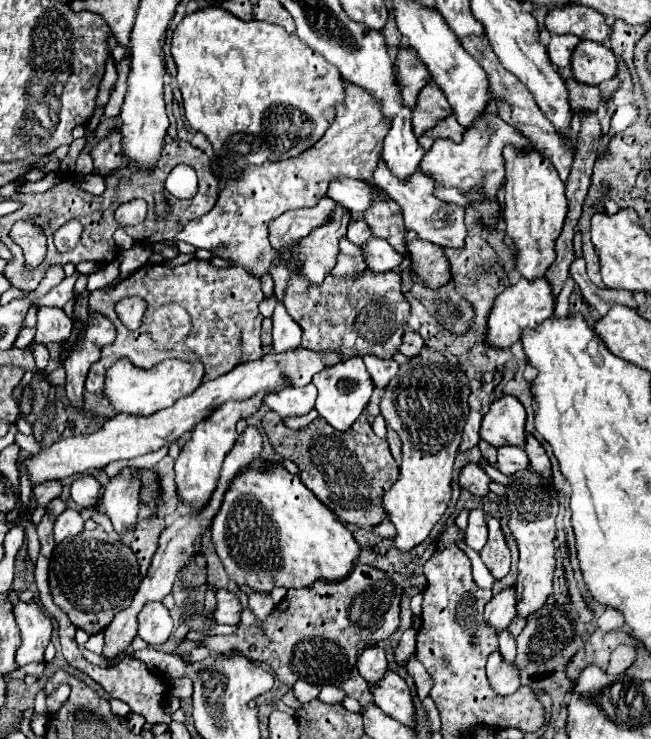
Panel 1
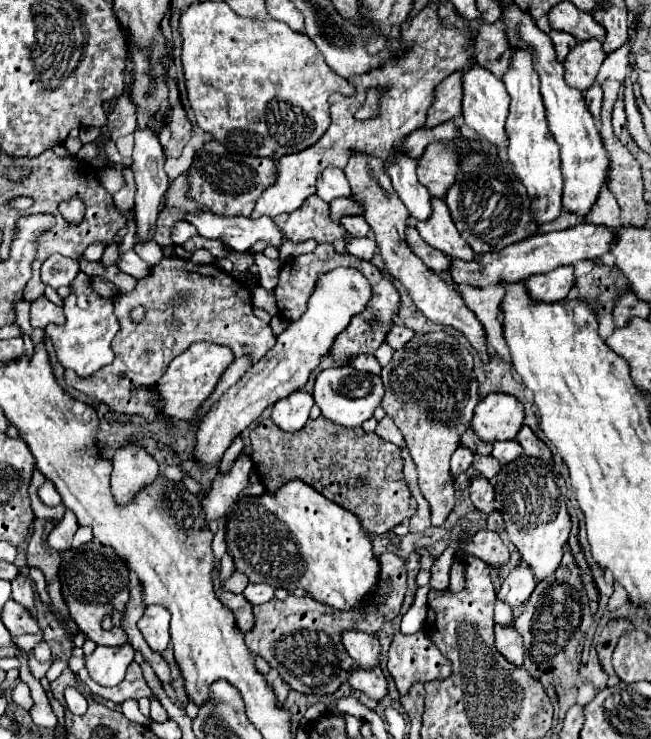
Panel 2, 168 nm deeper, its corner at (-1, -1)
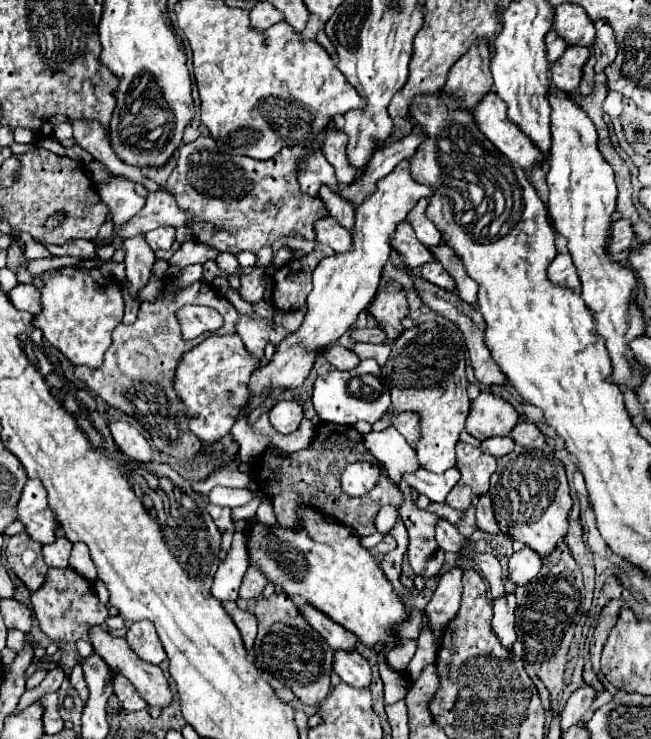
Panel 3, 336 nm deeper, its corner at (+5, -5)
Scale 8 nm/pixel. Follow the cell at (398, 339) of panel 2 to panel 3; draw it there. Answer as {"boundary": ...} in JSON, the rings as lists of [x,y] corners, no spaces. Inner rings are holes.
{"boundary":[[[378,327],[358,329],[352,333],[352,339],[354,341],[366,341],[366,343],[388,343],[386,333],[382,333],[382,329],[378,329]]]}

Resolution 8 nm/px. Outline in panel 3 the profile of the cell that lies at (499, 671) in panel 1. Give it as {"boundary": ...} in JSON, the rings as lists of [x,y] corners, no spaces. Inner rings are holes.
{"boundary":[[[506,593],[502,599],[494,601],[492,629],[494,629],[494,635],[498,637],[500,645],[506,649],[512,649],[512,645],[516,643],[514,611],[516,611],[516,597],[512,593]]]}

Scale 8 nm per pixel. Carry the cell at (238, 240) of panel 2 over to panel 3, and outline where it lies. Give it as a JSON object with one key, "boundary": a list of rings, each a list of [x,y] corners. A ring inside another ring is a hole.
{"boundary":[[[158,189],[148,193],[146,205],[128,221],[122,229],[122,237],[134,237],[140,233],[148,233],[158,227],[190,227],[194,213],[186,213],[186,209],[178,209],[174,197],[166,193],[166,189]]]}

